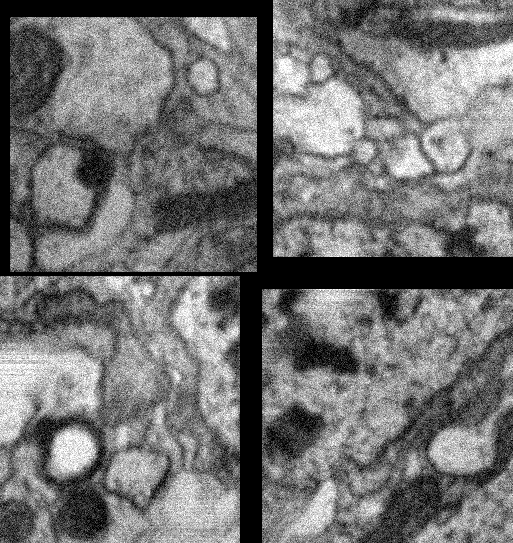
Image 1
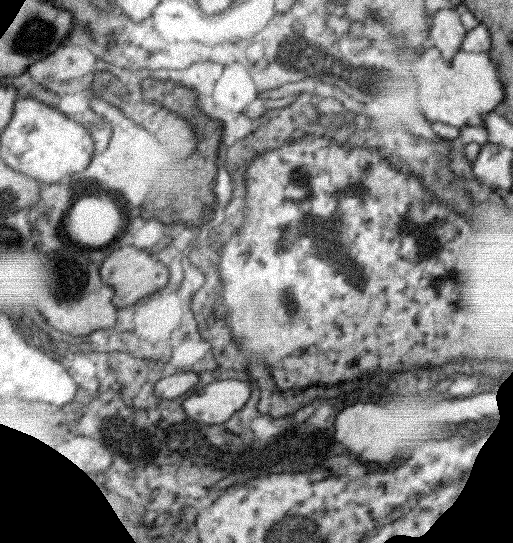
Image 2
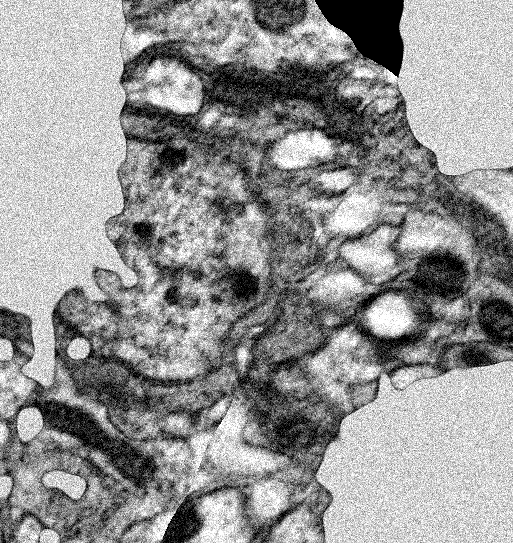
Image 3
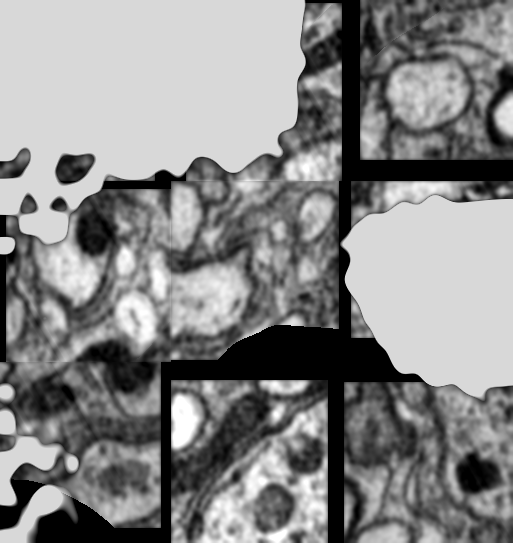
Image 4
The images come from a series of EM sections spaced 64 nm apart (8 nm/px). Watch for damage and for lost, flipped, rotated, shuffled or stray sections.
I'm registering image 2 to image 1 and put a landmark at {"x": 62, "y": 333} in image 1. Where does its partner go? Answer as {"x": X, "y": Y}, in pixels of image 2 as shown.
{"x": 148, "y": 119}

